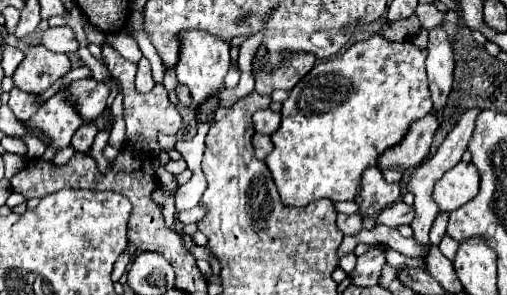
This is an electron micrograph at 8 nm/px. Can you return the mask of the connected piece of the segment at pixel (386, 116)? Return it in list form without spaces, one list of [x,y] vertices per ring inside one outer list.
[[[377,32],[369,40],[351,44],[349,50],[341,54],[341,60],[335,56],[327,62],[317,62],[311,72],[299,80],[283,102],[281,128],[271,136],[275,150],[265,160],[283,204],[303,208],[321,198],[331,198],[335,202],[355,200],[361,192],[363,170],[375,166],[383,150],[399,144],[411,124],[431,112],[425,58],[427,50],[415,48],[411,40],[393,42]]]

